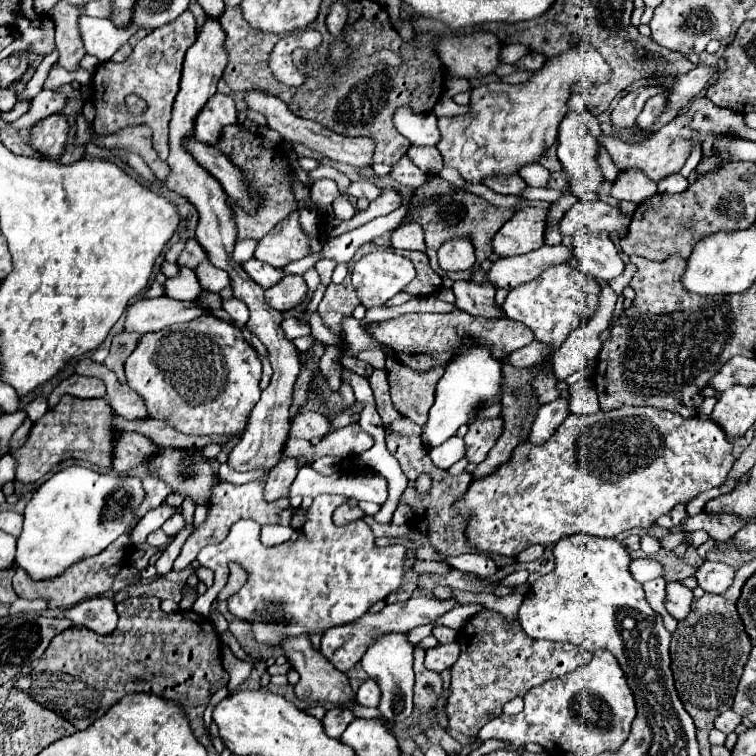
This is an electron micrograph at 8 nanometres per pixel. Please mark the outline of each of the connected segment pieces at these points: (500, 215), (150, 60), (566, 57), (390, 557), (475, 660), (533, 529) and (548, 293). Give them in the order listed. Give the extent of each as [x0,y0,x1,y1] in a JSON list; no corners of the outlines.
[[408,175,514,281],[92,11,196,161],[436,45,610,183],[228,494,406,647],[448,611,590,745],[454,407,732,557],[502,263,600,349]]

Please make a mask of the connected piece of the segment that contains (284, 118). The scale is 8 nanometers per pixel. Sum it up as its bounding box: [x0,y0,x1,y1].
[244,89,374,167]

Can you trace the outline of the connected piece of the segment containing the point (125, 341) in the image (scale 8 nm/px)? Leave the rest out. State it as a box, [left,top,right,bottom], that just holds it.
[104,331,140,383]

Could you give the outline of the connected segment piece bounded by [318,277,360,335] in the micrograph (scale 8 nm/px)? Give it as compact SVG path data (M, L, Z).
M346 277L340 285L330 285L324 293L324 299L318 305L318 313L322 317L322 323L336 334L341 333L342 317L353 315L356 305L360 305L360 299L356 297L351 283L351 277Z

